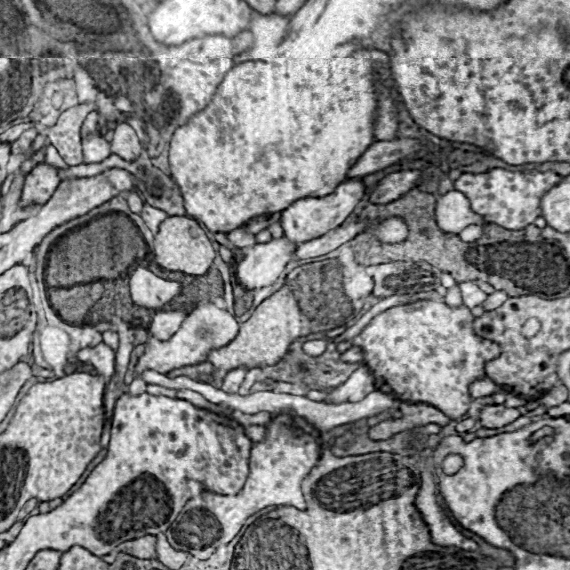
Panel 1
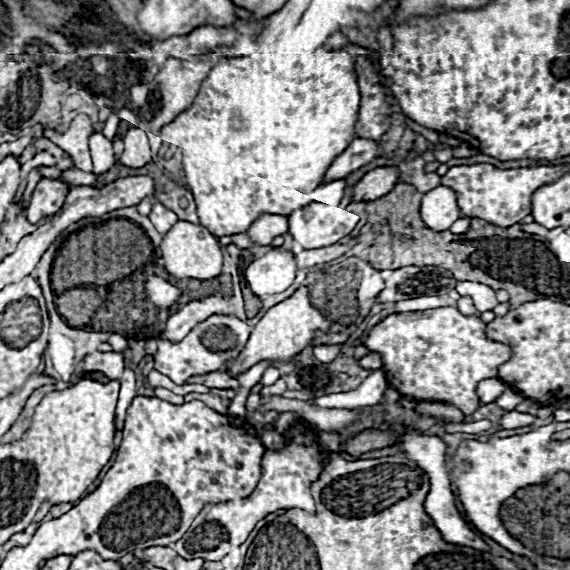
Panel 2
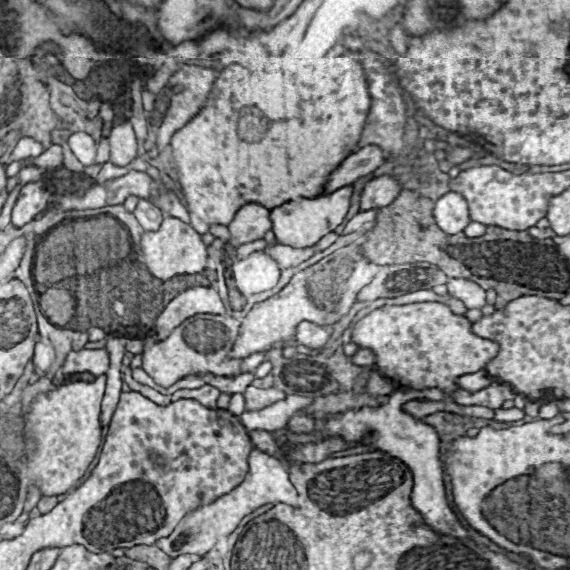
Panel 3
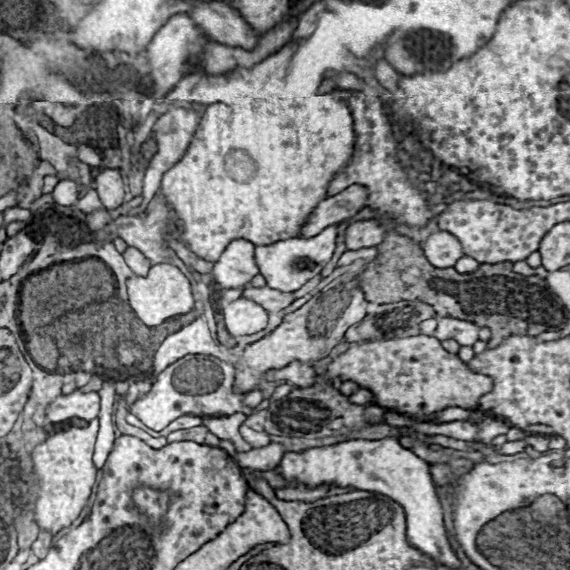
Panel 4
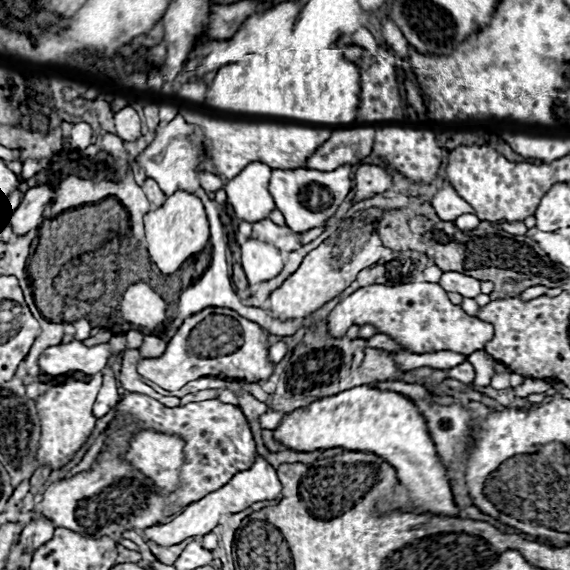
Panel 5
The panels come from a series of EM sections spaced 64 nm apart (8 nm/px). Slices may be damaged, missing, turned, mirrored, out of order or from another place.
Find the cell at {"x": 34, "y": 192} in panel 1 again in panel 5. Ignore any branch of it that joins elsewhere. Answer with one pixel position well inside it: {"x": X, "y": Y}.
{"x": 33, "y": 205}

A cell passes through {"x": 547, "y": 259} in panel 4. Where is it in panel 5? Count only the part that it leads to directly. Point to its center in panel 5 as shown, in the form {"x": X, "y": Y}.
{"x": 563, "y": 207}

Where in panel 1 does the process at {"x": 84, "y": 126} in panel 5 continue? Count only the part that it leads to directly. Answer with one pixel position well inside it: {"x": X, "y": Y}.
{"x": 96, "y": 149}

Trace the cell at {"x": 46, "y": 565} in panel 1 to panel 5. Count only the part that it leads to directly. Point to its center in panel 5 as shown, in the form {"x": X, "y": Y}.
{"x": 37, "y": 533}

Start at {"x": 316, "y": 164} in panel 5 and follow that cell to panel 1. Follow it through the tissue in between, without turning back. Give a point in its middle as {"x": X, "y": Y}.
{"x": 383, "y": 154}

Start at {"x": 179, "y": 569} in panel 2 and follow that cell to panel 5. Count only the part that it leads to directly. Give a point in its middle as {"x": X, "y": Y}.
{"x": 195, "y": 556}

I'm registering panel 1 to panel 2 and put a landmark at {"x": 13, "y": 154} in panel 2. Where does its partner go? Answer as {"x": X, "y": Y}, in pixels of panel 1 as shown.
{"x": 1, "y": 150}

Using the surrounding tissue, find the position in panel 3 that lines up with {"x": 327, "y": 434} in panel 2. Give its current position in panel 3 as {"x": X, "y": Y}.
{"x": 315, "y": 430}

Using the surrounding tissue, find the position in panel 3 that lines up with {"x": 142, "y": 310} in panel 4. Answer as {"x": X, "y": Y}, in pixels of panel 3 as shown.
{"x": 151, "y": 268}

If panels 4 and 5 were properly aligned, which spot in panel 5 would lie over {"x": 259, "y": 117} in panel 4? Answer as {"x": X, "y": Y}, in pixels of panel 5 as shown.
{"x": 273, "y": 73}

